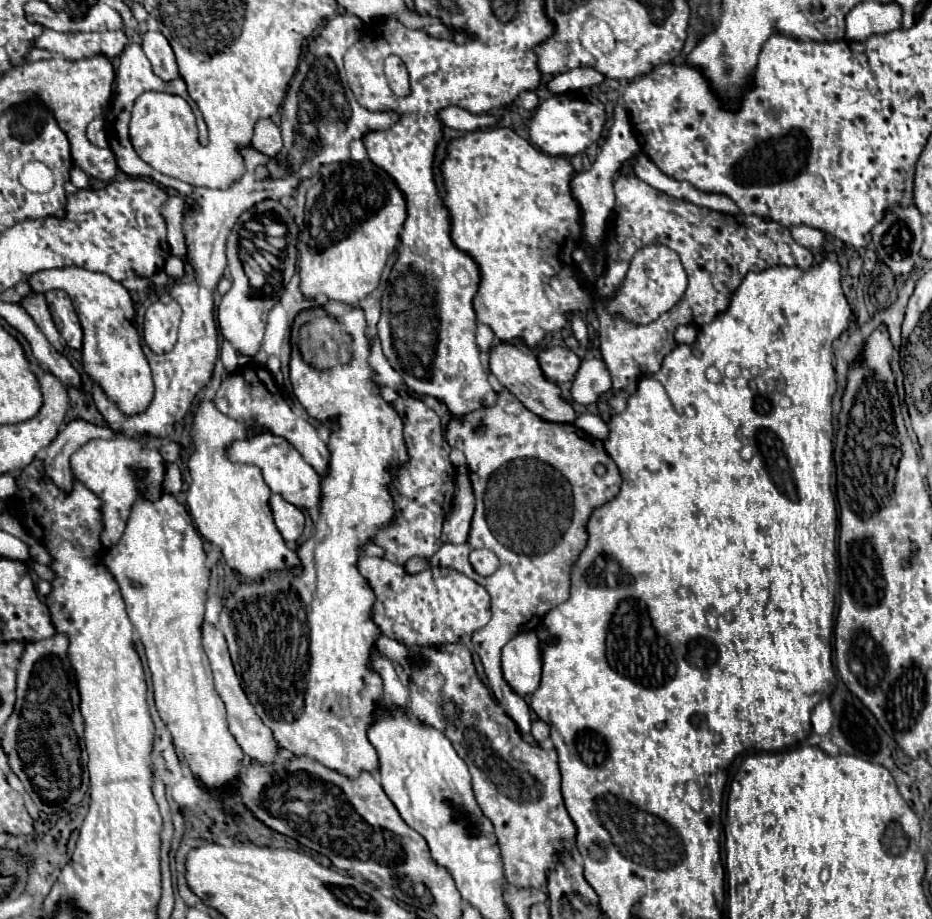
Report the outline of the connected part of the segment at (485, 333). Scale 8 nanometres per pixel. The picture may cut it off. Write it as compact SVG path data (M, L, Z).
M479 323L477 325L477 345L479 345L479 349L481 351L489 351L489 347L493 345L493 339L495 339L495 335L493 335L491 327Z

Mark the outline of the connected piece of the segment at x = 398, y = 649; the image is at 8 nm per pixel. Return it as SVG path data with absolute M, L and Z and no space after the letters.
M379 635L379 637L377 637L375 647L377 647L381 653L385 653L391 661L395 661L395 663L399 663L399 665L403 665L403 659L407 659L407 649L405 649L399 641L389 639L389 637L385 637L385 635Z

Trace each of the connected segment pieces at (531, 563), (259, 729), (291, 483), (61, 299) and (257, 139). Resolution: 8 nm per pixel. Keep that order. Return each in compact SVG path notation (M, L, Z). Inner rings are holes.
M501 391L493 407L487 409L483 407L475 413L465 415L461 421L451 421L447 427L447 441L455 449L463 451L465 447L467 465L471 473L475 473L469 475L475 493L475 515L471 519L469 537L461 545L443 543L439 551L427 559L428 562L424 562L424 558L413 557L403 565L403 569L409 575L415 575L425 570L428 564L431 567L447 567L467 575L469 579L485 587L485 591L491 597L491 621L473 633L471 649L481 657L493 699L503 707L505 715L515 721L517 731L521 735L527 735L531 731L531 711L529 705L519 695L515 695L501 677L501 661L499 661L501 647L513 635L517 635L525 623L529 623L531 619L535 621L535 617L538 617L539 623L539 619L542 619L540 617L543 617L549 609L553 609L555 605L563 603L569 597L569 571L587 543L585 523L593 507L599 507L601 503L607 503L617 495L621 487L621 475L613 465L613 461L609 459L601 440L594 441L575 425L549 423L535 417L531 411L519 405L519 401L509 391ZM473 547L491 549L499 557L499 569L491 577L479 577L471 569L467 557L473 551Z
M203 621L203 625L201 625L201 643L203 643L203 649L205 649L205 653L209 657L209 663L211 663L215 689L217 689L217 693L223 699L225 709L227 709L227 725L229 725L231 735L237 739L239 747L243 749L245 755L249 755L251 759L262 764L272 763L279 746L273 737L272 731L264 723L261 723L261 719L255 715L247 695L243 693L243 689L239 685L239 679L237 679L237 675L233 671L233 663L229 659L229 651L227 651L227 643L225 643L223 633L217 627Z
M251 433L245 441L235 441L229 447L229 459L235 463L249 463L257 465L263 471L263 479L269 485L269 489L277 495L281 495L287 503L295 505L297 509L313 509L319 507L321 501L321 477L313 471L311 465L303 461L303 457L281 437L261 433Z
M47 291L45 293L51 317L55 327L61 333L61 339L67 343L71 349L81 349L83 345L83 331L79 325L77 311L65 291Z
M261 119L255 125L255 133L251 139L251 147L267 157L275 157L281 147L283 147L283 139L281 139L281 131L277 125L273 125L269 119Z

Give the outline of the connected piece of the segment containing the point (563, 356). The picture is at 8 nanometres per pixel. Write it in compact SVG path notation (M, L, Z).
M551 347L537 355L541 371L547 381L551 383L565 383L573 381L573 375L579 367L579 357L567 347Z

